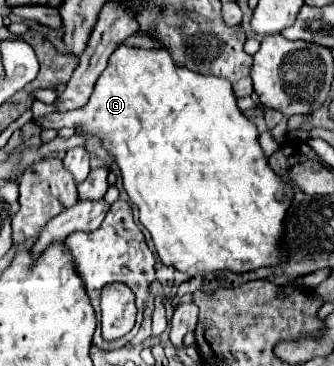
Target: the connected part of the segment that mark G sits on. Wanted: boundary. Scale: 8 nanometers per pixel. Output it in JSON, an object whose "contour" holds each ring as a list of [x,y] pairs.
{"contour":[[[118,45],[116,51],[110,55],[108,59],[108,67],[104,69],[104,73],[98,77],[94,91],[88,99],[88,103],[80,109],[72,109],[66,113],[50,113],[42,119],[38,119],[38,123],[44,129],[62,129],[62,127],[74,127],[78,133],[82,135],[92,135],[96,139],[100,139],[102,147],[112,155],[112,159],[116,161],[116,165],[120,167],[122,173],[122,183],[124,183],[124,191],[128,193],[130,201],[138,207],[140,211],[140,223],[150,231],[154,247],[160,255],[160,259],[166,265],[174,265],[180,271],[186,271],[190,277],[198,275],[198,273],[212,273],[212,271],[220,271],[220,269],[228,269],[228,271],[252,271],[264,265],[274,265],[282,259],[282,253],[278,249],[282,231],[284,231],[284,215],[286,209],[290,207],[292,201],[292,187],[282,183],[276,173],[270,169],[268,159],[262,153],[262,147],[258,145],[258,131],[256,125],[244,117],[244,113],[238,109],[236,105],[236,97],[232,93],[232,87],[226,79],[220,77],[212,77],[212,75],[196,75],[190,69],[178,67],[170,53],[164,47],[154,47],[154,49],[144,49],[144,47],[128,47],[128,45]]]}

